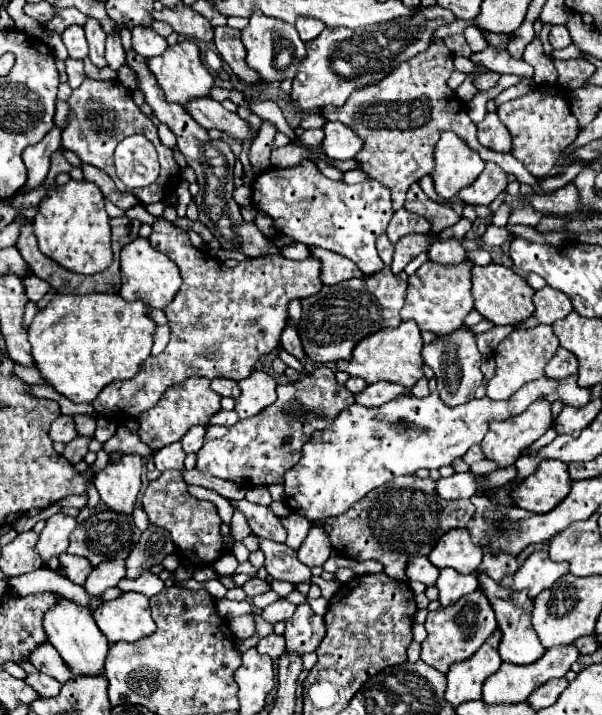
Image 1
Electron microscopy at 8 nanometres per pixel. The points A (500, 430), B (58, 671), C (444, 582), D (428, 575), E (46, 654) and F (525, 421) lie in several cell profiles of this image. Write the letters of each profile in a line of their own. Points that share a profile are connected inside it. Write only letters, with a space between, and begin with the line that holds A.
A F
B E
C
D

